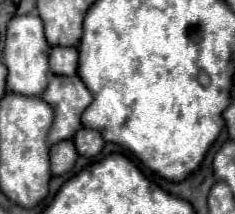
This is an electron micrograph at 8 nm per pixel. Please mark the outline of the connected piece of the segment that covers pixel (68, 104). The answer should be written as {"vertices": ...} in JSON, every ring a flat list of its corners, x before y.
{"vertices":[[50,76,50,84,42,94,56,114,48,132,48,142,62,142,72,138,80,128,80,114,92,102,92,94,78,76]]}

